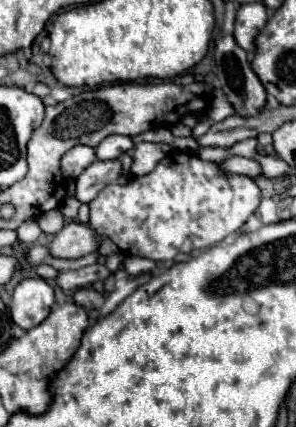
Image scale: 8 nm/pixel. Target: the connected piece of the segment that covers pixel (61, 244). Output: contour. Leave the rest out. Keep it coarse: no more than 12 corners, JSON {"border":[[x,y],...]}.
{"border":[[66,224],[48,244],[50,256],[74,260],[98,250],[96,232]]}

